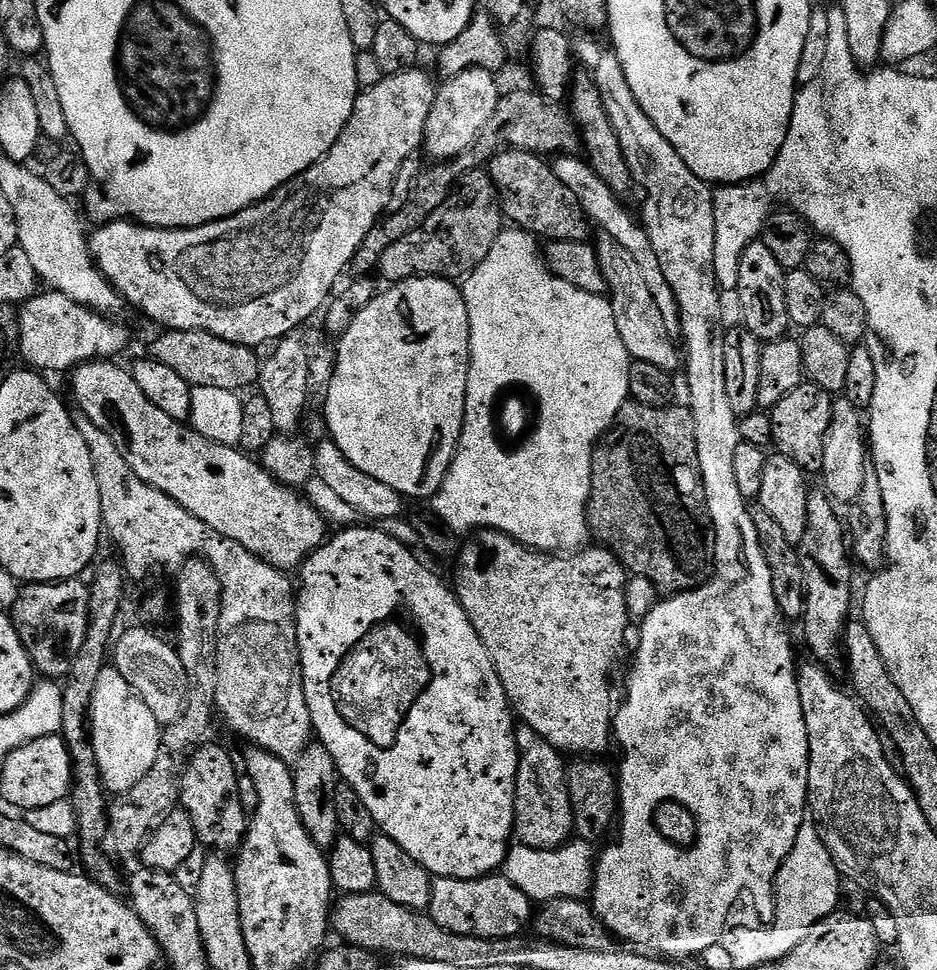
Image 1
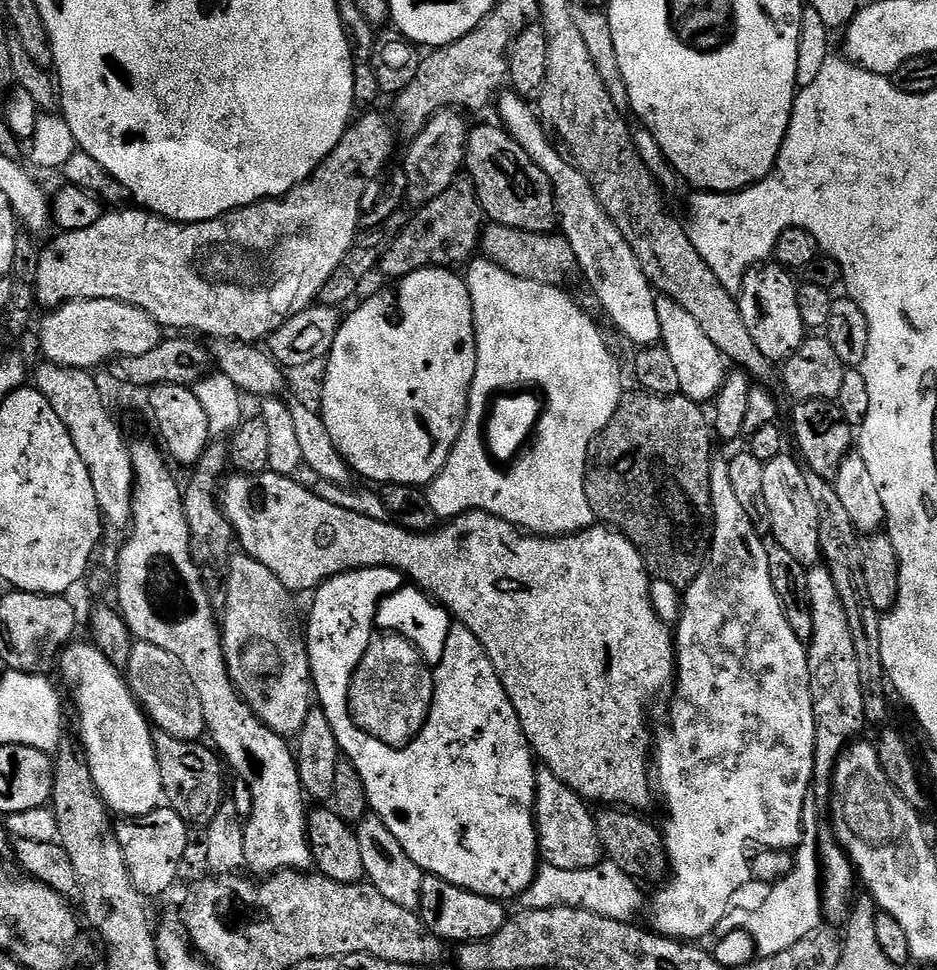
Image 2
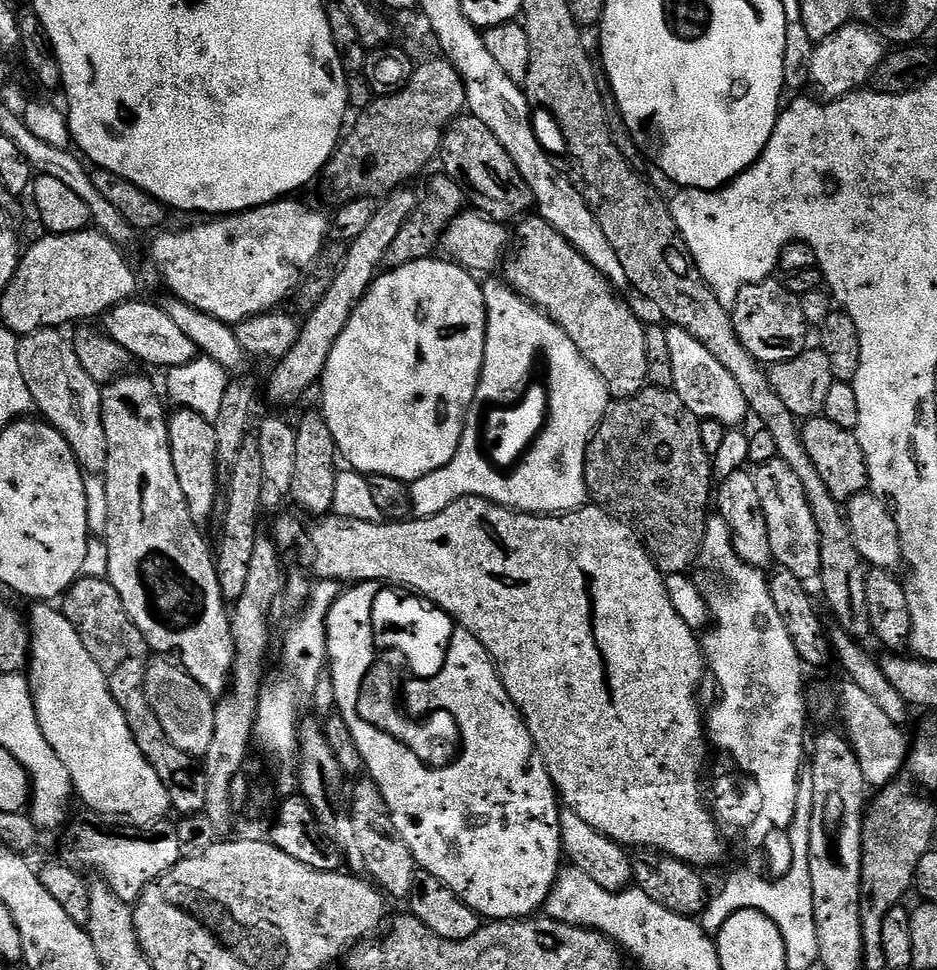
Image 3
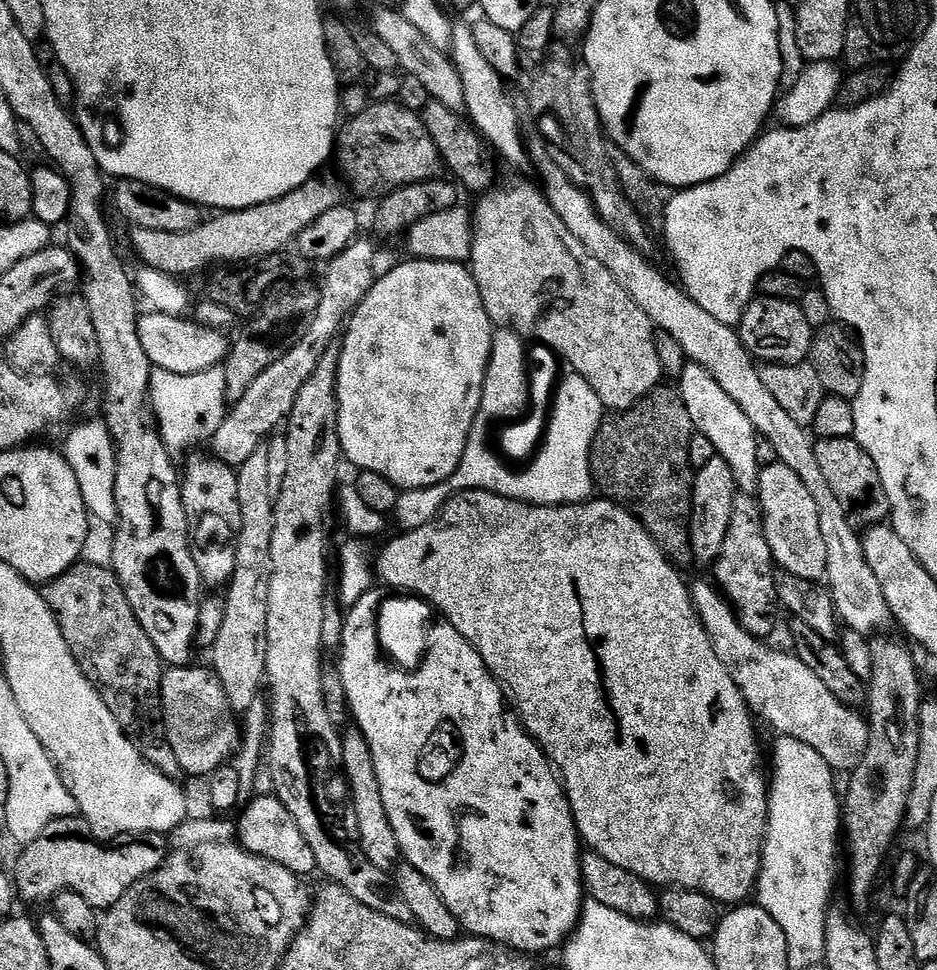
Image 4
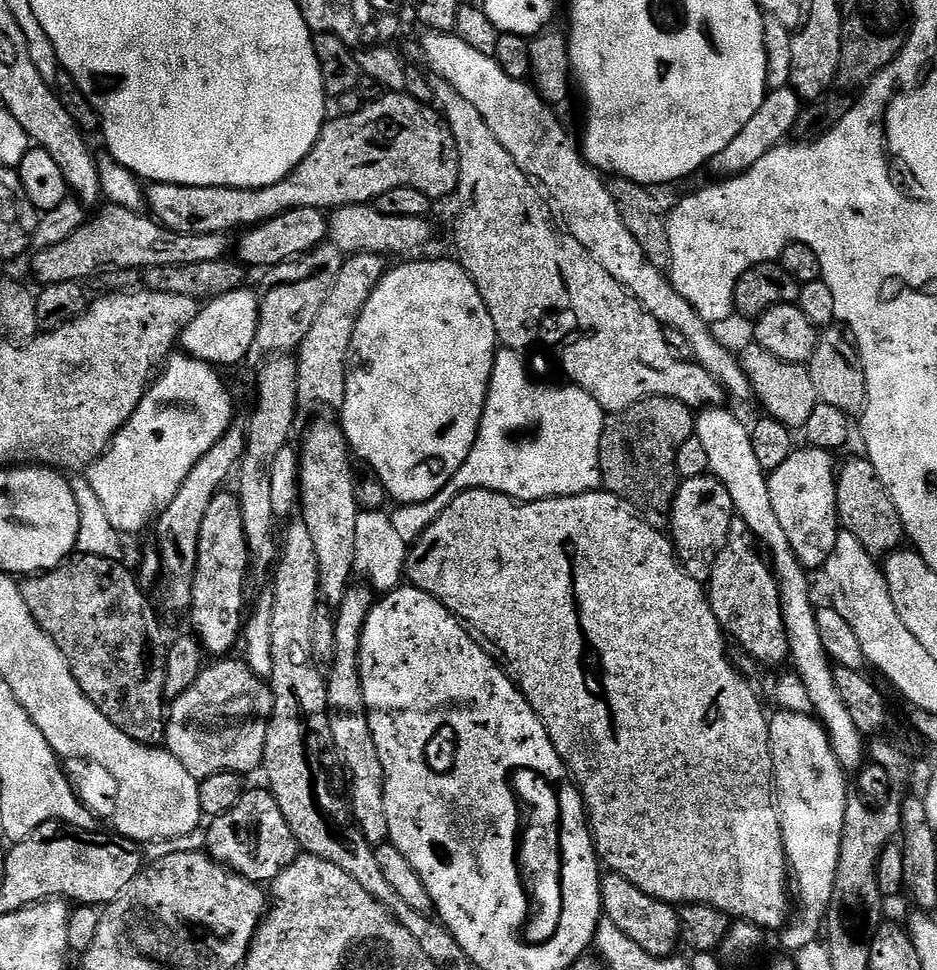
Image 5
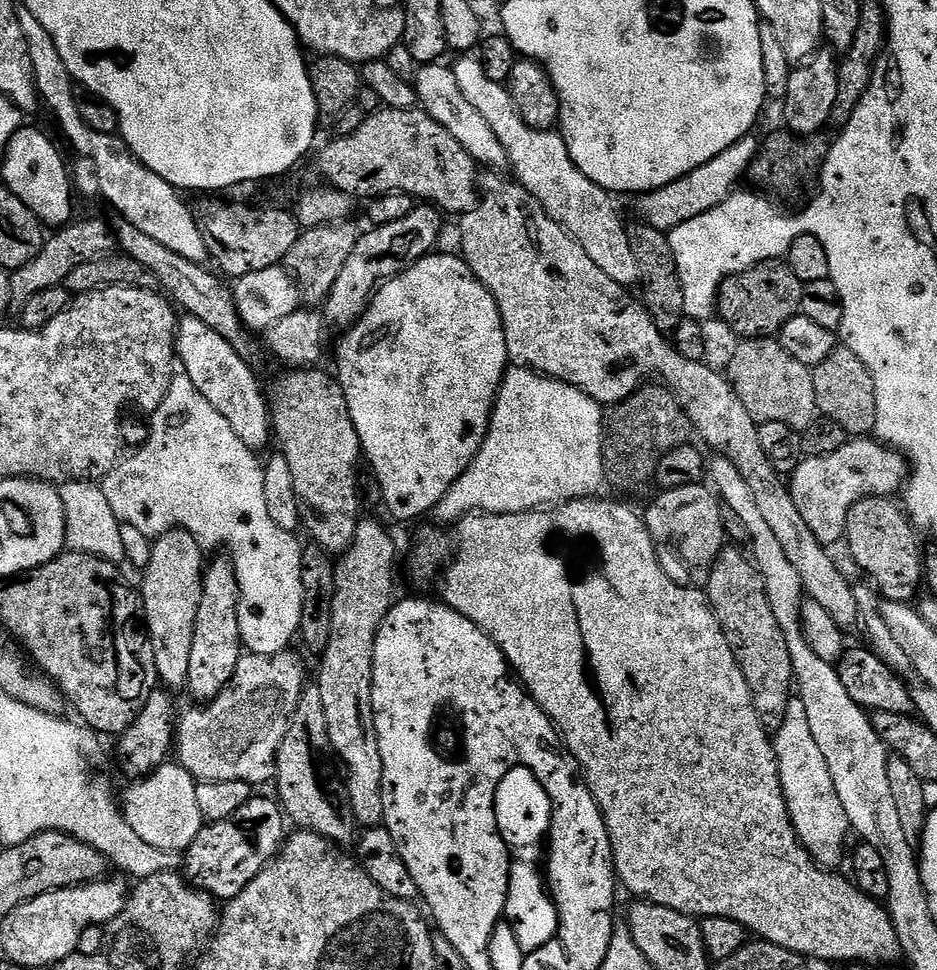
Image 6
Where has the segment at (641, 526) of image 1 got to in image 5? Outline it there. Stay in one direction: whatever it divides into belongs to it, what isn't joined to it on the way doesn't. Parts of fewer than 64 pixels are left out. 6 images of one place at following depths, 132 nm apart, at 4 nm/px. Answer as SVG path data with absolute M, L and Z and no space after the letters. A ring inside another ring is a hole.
M655 396L632 404L625 412L612 414L604 421L602 442L600 443L600 478L605 492L613 492L619 500L624 500L637 513L643 514L654 528L663 529L665 517L671 513L672 503L676 501L682 477L676 469L678 450L694 434L694 412L682 402L665 396Z

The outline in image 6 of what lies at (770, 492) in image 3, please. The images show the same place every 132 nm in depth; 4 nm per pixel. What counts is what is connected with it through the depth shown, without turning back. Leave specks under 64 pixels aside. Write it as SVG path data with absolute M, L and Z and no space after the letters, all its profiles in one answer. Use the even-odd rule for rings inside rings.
M852 438L834 450L834 454L801 460L790 475L790 487L794 506L798 506L806 526L814 530L814 538L826 546L833 546L845 539L848 515L859 500L871 496L895 497L905 487L909 475L908 461L895 448L875 438Z

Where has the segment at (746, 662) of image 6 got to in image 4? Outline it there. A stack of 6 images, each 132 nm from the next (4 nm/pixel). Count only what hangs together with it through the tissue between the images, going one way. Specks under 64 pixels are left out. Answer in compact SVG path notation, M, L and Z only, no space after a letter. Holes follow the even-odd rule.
M737 494L734 514L730 514L730 530L722 542L720 557L714 565L715 583L725 600L732 605L741 625L750 635L768 638L772 632L772 615L778 611L775 592L774 561L764 533L764 512L759 499L752 494Z

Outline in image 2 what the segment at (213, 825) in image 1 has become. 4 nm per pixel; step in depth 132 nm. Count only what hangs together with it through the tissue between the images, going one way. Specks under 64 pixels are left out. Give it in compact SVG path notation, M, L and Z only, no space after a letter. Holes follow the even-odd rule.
M159 730L153 731L152 742L158 758L158 774L162 774L163 799L167 807L173 808L189 826L207 826L226 794L222 788L226 768L221 757L207 743L179 740Z

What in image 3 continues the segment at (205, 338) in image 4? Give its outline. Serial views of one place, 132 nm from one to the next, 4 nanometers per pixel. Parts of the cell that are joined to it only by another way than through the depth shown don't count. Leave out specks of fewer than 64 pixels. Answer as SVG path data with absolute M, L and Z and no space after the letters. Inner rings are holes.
M133 298L117 304L103 317L102 323L108 337L118 342L118 346L126 349L139 363L141 360L144 364L153 364L156 368L167 370L189 364L198 355L194 342L182 334L182 329L170 319L170 314L166 314L159 303L143 304L140 298Z

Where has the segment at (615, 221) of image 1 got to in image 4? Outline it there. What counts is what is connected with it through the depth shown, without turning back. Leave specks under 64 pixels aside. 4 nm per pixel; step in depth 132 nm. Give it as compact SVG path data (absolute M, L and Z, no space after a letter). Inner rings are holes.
M688 362L685 370L678 377L678 391L682 402L686 402L686 410L690 410L690 418L695 431L706 434L710 442L714 442L716 454L726 462L730 462L730 470L734 470L737 489L744 494L752 494L760 486L760 470L762 465L758 462L757 435L750 418L742 414L742 406L718 386L714 374L698 364Z

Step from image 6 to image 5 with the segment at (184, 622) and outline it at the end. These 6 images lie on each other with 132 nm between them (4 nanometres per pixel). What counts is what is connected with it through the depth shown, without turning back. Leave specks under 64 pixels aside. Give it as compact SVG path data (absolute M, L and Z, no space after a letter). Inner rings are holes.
M233 426L229 428L220 441L214 444L212 449L194 466L194 470L190 470L190 474L186 474L186 482L182 482L182 486L178 490L178 494L174 494L174 502L170 502L170 506L166 506L166 510L160 513L158 523L155 525L156 540L158 551L160 554L160 567L162 569L163 579L168 579L168 604L176 612L187 613L192 607L192 587L194 586L194 578L196 577L196 563L198 562L198 540L202 534L202 518L206 518L206 509L210 506L210 502L216 496L217 492L225 487L224 484L228 480L228 475L235 473L240 467L240 459L244 457L244 441L246 432L243 427Z

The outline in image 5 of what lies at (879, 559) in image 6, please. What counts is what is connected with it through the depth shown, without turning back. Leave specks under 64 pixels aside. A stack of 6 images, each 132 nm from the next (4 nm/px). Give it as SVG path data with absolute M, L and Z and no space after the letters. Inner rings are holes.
M866 458L848 460L839 469L836 477L836 505L843 531L854 534L862 546L877 558L887 557L905 543L904 523L894 506L894 498L882 486L874 466Z

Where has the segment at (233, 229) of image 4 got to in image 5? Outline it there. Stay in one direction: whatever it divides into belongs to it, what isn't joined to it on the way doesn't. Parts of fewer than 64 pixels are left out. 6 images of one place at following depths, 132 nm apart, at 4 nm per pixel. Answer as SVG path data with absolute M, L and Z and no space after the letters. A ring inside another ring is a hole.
M111 202L105 203L100 210L93 220L91 217L77 232L70 234L66 242L41 248L35 253L32 272L36 275L37 285L84 282L87 276L95 277L113 268L185 268L198 262L222 260L229 255L229 237L223 232L187 236L163 228L149 215L131 212Z

